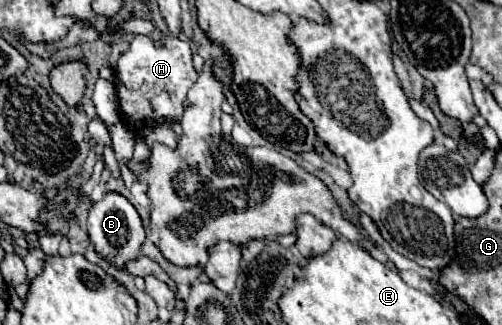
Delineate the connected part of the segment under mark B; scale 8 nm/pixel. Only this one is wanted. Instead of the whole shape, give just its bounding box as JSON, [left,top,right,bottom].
[87,191,145,267]

